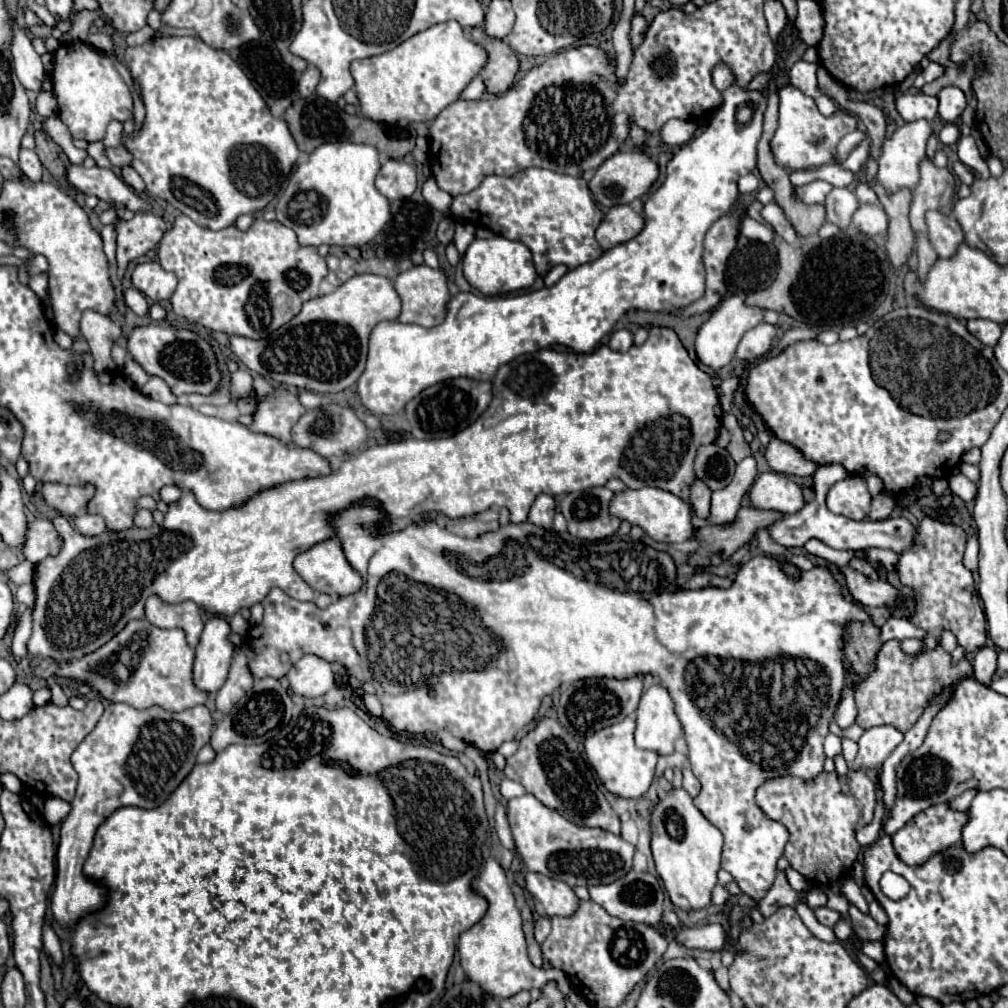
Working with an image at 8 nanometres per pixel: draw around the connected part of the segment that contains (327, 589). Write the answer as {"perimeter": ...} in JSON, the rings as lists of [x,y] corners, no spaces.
{"perimeter":[[[327,540],[295,558],[297,574],[317,592],[349,596],[363,586],[363,578],[347,562],[341,542]]]}

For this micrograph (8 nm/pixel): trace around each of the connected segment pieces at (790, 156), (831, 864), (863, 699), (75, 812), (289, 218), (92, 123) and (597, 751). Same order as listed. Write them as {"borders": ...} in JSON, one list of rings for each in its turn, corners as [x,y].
{"borders":[[[[785,86],[779,90],[779,128],[771,140],[771,150],[775,160],[787,170],[813,170],[835,162],[839,140],[857,130],[857,118],[845,110],[837,110],[831,116],[823,116],[813,98],[805,96],[795,86]]],[[[849,770],[843,780],[837,778],[835,772],[821,772],[813,782],[803,782],[793,776],[767,780],[757,790],[757,804],[769,818],[787,826],[791,838],[785,848],[785,858],[791,868],[811,884],[833,886],[847,876],[861,852],[855,832],[873,820],[877,794],[875,784],[867,774],[855,774]]],[[[889,640],[877,654],[875,670],[855,690],[855,702],[859,710],[857,724],[863,728],[889,724],[905,734],[919,720],[925,706],[929,706],[931,700],[941,694],[941,690],[955,688],[965,678],[973,678],[971,662],[961,658],[957,664],[953,664],[953,656],[945,652],[941,644],[919,656],[907,656],[901,650],[899,640]]],[[[119,702],[105,706],[93,732],[71,756],[79,784],[71,812],[61,824],[61,842],[57,848],[57,882],[51,910],[59,924],[73,928],[83,914],[105,906],[105,888],[83,874],[83,864],[99,824],[123,806],[161,806],[197,764],[197,752],[209,742],[211,726],[213,718],[207,706],[195,706],[183,712],[167,712],[159,706],[137,710]]],[[[325,142],[321,144],[305,162],[297,164],[289,186],[281,194],[275,212],[277,220],[295,230],[299,244],[303,246],[363,246],[371,242],[379,230],[391,218],[389,200],[375,188],[375,176],[379,172],[379,154],[369,144],[353,144],[353,142]]],[[[73,42],[59,46],[53,58],[53,92],[57,96],[58,113],[61,120],[69,126],[73,138],[87,142],[103,140],[107,124],[111,120],[127,122],[133,118],[131,88],[125,84],[113,60],[105,52],[95,50],[85,42]]],[[[625,718],[609,728],[603,728],[595,734],[591,734],[585,740],[585,752],[601,778],[603,786],[613,794],[613,796],[623,796],[623,798],[641,798],[655,776],[655,764],[657,764],[657,754],[651,750],[639,750],[633,742],[633,732],[635,732],[635,718]]]]}

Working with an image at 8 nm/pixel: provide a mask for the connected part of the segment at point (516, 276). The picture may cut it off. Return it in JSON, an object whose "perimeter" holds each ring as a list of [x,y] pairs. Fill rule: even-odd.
{"perimeter":[[[493,236],[487,240],[475,238],[467,254],[463,256],[463,274],[473,288],[477,288],[481,294],[487,294],[487,296],[529,288],[537,276],[535,264],[527,246],[523,246],[521,242],[507,240],[503,236]]]}

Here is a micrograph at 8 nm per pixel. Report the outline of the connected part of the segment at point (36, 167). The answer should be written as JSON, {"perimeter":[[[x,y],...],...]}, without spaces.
{"perimeter":[[[23,148],[19,152],[19,166],[23,170],[23,174],[31,180],[31,182],[39,182],[43,176],[43,166],[39,162],[39,156],[35,154],[35,150],[27,150]]]}

